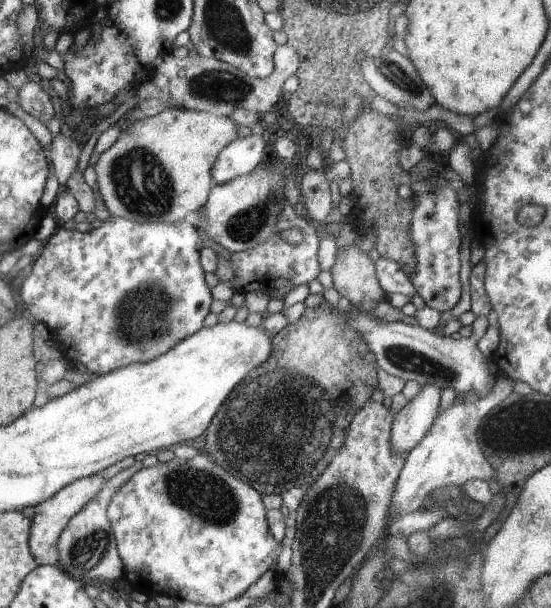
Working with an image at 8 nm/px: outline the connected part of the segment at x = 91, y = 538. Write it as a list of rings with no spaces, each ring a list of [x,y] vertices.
[[[138,458],[132,466],[114,474],[98,490],[98,494],[92,496],[92,500],[88,500],[74,516],[70,517],[62,532],[58,534],[58,538],[56,538],[58,562],[62,565],[62,570],[70,577],[83,583],[88,583],[94,578],[114,581],[122,578],[122,561],[119,559],[115,547],[115,538],[111,531],[110,522],[108,522],[107,506],[114,496],[114,491],[120,488],[120,484],[124,484],[140,468],[142,468],[142,463]]]

